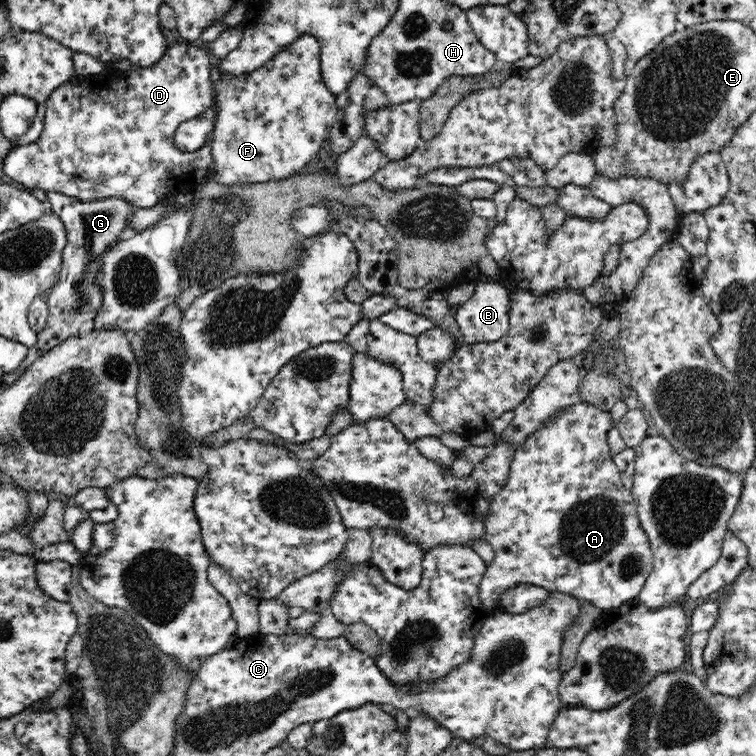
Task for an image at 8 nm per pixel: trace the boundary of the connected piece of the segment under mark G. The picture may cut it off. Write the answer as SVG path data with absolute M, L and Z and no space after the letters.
M46 191L46 195L51 204L50 209L60 217L66 227L66 246L62 250L63 262L58 283L46 295L46 304L49 308L46 326L40 334L37 334L36 344L28 347L26 362L22 362L22 368L28 368L37 358L44 356L63 340L78 335L82 324L92 321L98 314L104 294L97 277L103 270L104 252L116 242L120 242L120 234L130 228L128 218L135 209L130 201L124 201L120 197L82 202L76 197L58 192Z

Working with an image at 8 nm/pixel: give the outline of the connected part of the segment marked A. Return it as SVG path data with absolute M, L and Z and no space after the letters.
M575 407L559 410L554 413L536 432L533 432L524 444L514 453L510 463L510 472L506 484L490 499L489 513L483 518L486 542L494 549L495 557L479 584L479 599L486 608L498 609L499 596L517 584L530 584L545 588L547 591L558 591L574 595L580 600L589 601L604 610L618 608L621 604L636 600L653 567L653 554L648 536L640 524L637 504L631 489L623 485L620 471L612 460L608 447L608 430L615 426L609 411L591 407Z

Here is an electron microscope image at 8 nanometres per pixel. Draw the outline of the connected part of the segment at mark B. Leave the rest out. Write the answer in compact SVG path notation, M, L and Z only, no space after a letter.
M488 279L477 284L474 295L464 304L458 306L455 318L462 333L464 343L494 343L507 336L510 329L510 290L503 284Z

